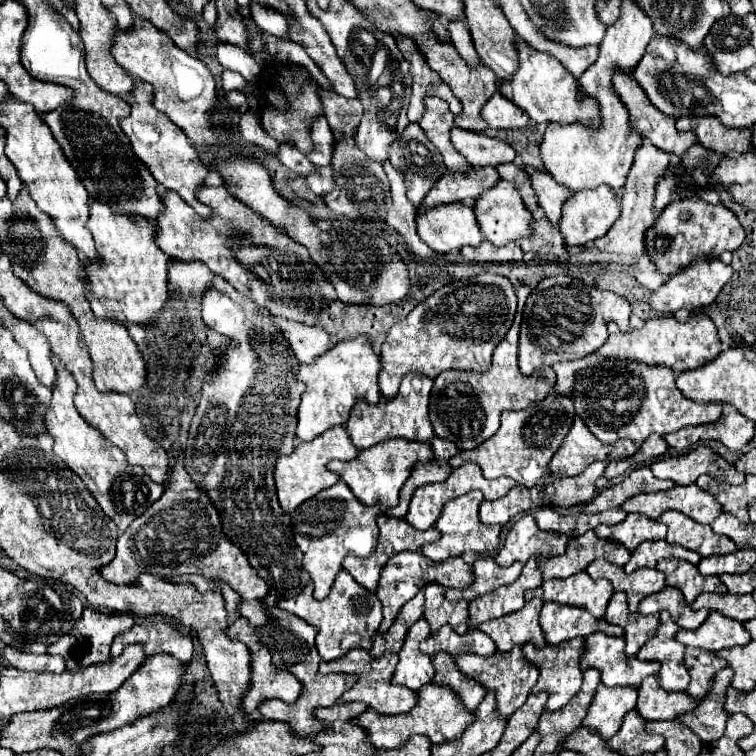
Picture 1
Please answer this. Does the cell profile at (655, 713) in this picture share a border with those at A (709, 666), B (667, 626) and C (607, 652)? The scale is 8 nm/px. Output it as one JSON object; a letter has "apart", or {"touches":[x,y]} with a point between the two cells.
{"A":{"touches":[691,696]},"B":{"touches":[665,688]},"C":{"touches":[645,678]}}

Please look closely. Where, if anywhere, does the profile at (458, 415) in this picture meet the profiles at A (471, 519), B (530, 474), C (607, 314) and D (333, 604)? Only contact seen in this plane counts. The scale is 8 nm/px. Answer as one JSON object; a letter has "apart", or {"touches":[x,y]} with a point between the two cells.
{"A":"apart","B":{"touches":[499,422]},"C":{"touches":[517,359]},"D":"apart"}

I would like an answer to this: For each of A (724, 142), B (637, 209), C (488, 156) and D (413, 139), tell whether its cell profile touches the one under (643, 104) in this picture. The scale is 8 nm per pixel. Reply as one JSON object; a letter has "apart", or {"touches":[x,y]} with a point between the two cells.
{"A":{"touches":[685,131]},"B":{"touches":[655,144]},"C":"apart","D":"apart"}

